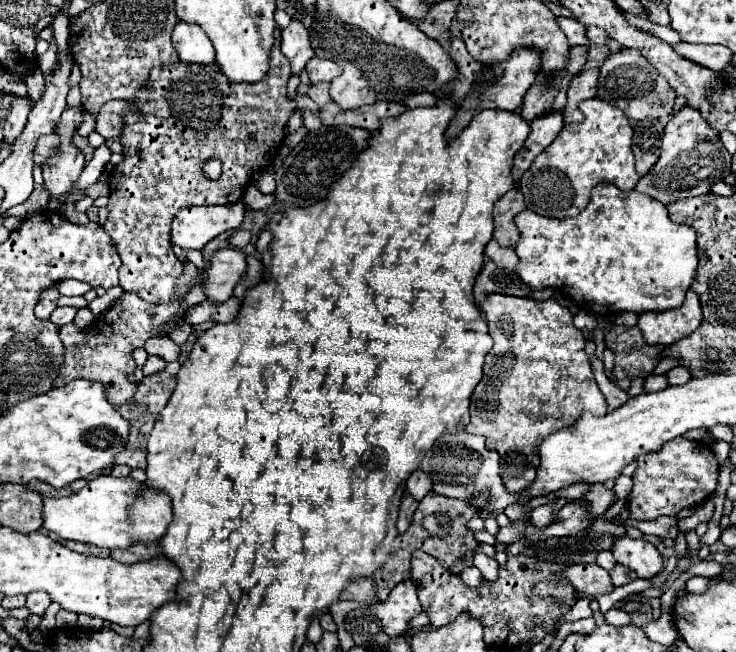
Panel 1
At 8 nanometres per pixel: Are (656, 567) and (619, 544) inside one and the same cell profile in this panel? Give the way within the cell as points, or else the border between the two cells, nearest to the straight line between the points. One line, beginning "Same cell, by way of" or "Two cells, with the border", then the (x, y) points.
Same cell, by way of (638, 552)

